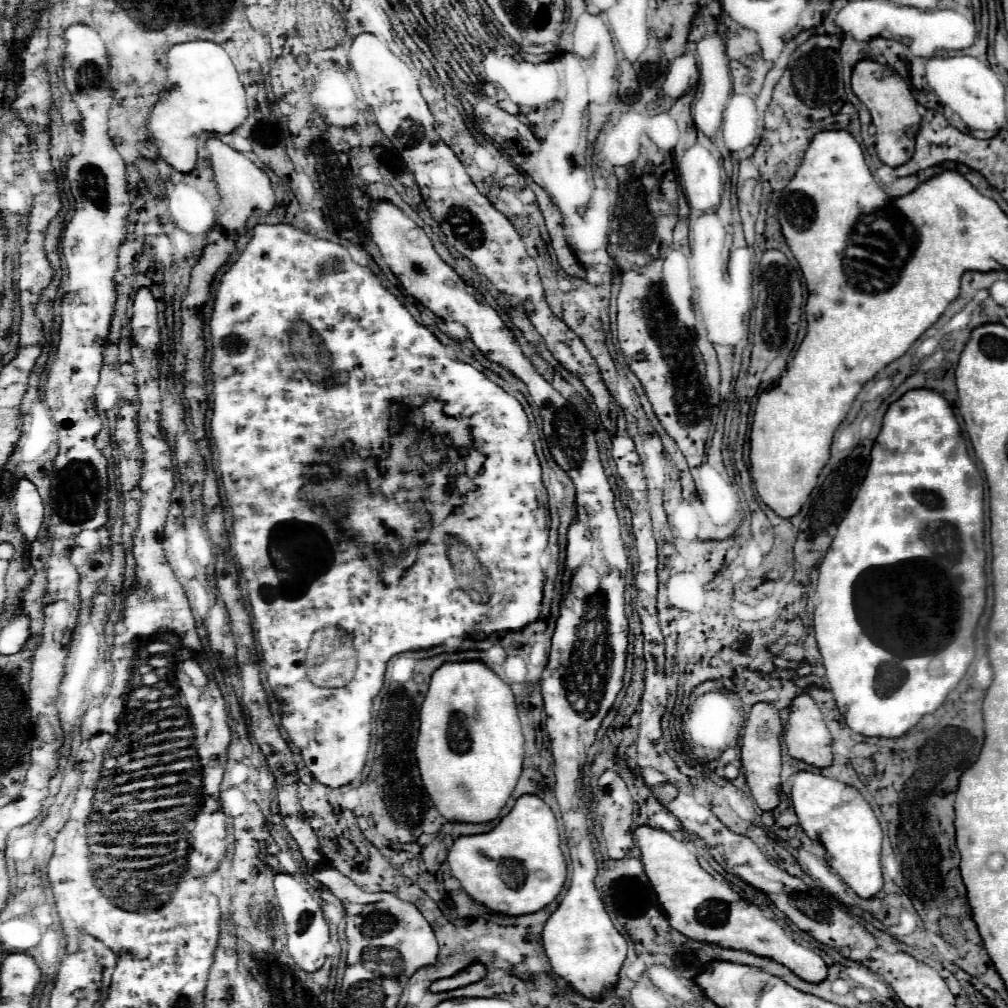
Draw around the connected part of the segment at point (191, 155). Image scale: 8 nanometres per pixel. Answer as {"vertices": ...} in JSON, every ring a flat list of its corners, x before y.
{"vertices":[[212,41,178,43,168,51,168,79,152,109,148,129,158,141,160,157,176,171,188,173,196,165,196,145,202,131,232,133,246,119,246,91,228,53]]}

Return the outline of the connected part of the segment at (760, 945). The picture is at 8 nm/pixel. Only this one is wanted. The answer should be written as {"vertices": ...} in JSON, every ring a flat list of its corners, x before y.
{"vertices":[[648,825,638,827,634,831,634,837,642,851,644,871,658,895,668,923,676,931,694,941,714,943,726,949,748,951,760,957,774,959,776,963,786,965,792,973,810,983,822,983,828,977,828,967,820,955,798,945,776,921,764,917,756,905,746,903,726,883,716,881,710,873,706,873,698,865,694,853,682,841,674,839,662,829,654,829]]}

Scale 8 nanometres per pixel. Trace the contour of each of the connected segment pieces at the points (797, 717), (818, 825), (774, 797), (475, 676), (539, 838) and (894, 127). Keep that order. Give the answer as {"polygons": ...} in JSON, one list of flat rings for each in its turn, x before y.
{"polygons":[[[800,693,790,705,788,731,784,735,788,753,818,769,832,765,830,743,832,737,826,729,822,713,808,693]],[[800,771,792,781,792,805,798,815,804,833,822,843,826,849,828,865,842,877,842,881,862,899,872,899,884,885,880,869,882,851,882,827,858,789,844,785,842,781,824,777,814,771]],[[756,703,748,715,746,727,744,727,744,737,742,737,742,769,746,783,750,787,752,797,756,799,758,807,762,811,772,811,778,807,781,799,781,778,780,769,782,723,780,715,770,703]],[[462,661,444,663,432,675,430,689,420,709,420,731,415,745,415,756,423,786,434,807,446,821,454,823,490,823,494,821,506,801,510,799,518,777,522,773,522,745,520,719,512,689,484,663]],[[522,795,490,833,458,837,448,853,448,863,452,875,476,903,512,917,544,909,558,897,566,881,556,817,536,795]],[[862,59,852,71,852,91,872,113,872,123,876,125,876,153,880,161,890,167,900,167,906,163,914,155,914,139,922,119,910,85,896,71,890,71,876,61]]]}

